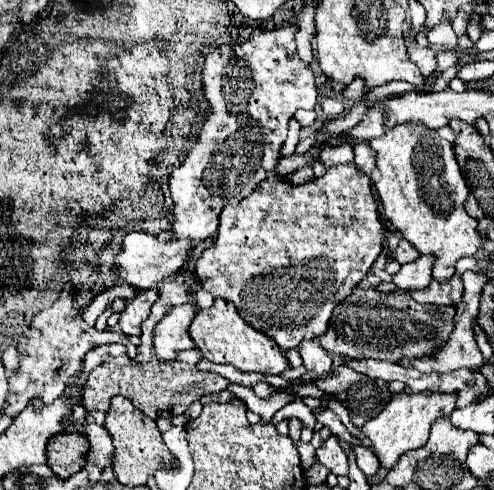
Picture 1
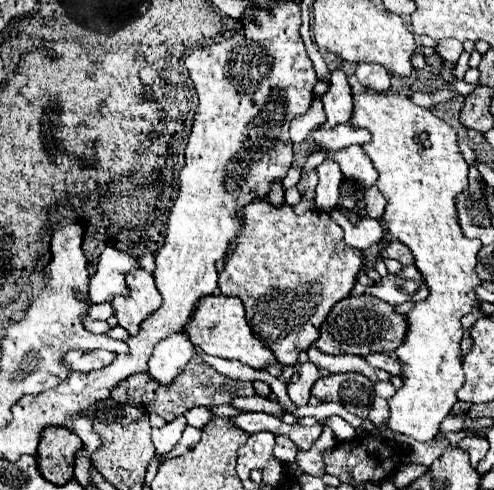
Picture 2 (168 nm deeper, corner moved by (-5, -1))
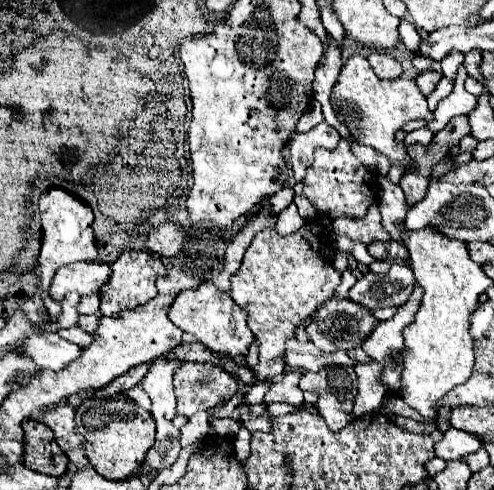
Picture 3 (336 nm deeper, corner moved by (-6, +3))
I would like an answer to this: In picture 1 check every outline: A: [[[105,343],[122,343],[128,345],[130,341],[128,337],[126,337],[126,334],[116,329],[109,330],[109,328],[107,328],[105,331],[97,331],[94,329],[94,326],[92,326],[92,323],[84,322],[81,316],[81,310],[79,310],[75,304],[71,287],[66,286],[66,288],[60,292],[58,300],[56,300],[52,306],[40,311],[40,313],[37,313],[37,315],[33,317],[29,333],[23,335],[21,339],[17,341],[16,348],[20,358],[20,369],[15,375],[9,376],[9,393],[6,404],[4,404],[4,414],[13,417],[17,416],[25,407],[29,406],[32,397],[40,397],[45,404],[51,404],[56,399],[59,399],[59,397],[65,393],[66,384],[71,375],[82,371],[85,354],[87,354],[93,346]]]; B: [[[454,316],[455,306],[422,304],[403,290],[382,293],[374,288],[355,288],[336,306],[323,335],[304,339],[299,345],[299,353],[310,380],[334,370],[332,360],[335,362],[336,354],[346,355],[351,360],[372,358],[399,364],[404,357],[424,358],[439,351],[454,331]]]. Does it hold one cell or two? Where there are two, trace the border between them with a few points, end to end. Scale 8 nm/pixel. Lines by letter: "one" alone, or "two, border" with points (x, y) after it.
A: one
B: two, border (318, 337), (319, 343), (334, 355)

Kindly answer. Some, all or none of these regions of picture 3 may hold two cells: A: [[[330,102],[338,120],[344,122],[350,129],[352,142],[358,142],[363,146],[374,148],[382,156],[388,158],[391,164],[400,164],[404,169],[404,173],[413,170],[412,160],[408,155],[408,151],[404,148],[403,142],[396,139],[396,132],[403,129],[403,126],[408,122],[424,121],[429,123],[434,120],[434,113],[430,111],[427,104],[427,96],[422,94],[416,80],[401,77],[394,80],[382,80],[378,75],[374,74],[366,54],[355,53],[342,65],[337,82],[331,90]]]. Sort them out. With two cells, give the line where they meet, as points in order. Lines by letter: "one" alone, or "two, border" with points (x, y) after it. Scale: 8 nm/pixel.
A: one

